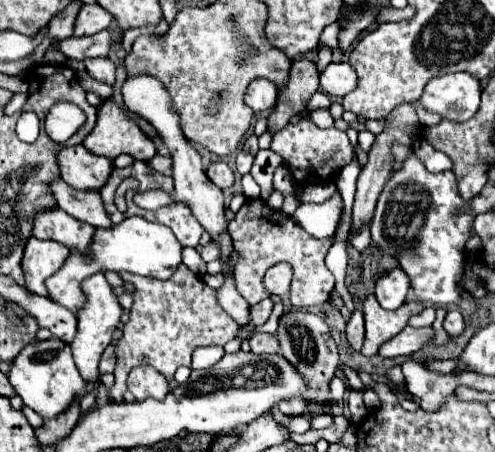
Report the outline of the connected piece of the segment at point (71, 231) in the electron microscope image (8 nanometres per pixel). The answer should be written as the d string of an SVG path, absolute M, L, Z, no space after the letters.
M59 206L41 210L33 218L33 236L57 240L67 248L87 250L93 232L95 232L93 226L77 222L73 216L65 214Z

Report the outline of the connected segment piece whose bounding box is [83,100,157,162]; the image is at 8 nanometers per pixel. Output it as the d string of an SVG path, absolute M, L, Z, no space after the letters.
M105 100L97 106L97 122L83 146L105 158L117 158L119 154L131 154L135 160L151 160L157 152L153 142L129 120L123 110L113 102Z

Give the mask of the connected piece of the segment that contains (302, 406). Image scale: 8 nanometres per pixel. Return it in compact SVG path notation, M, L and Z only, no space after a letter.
M296 398L291 401L283 401L278 404L279 410L287 415L303 415L309 412L307 402L302 398Z

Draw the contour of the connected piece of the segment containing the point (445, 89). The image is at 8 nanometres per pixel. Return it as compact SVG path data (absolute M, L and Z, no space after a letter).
M453 72L431 78L419 98L427 112L437 112L445 120L465 122L479 108L479 80L467 72Z

